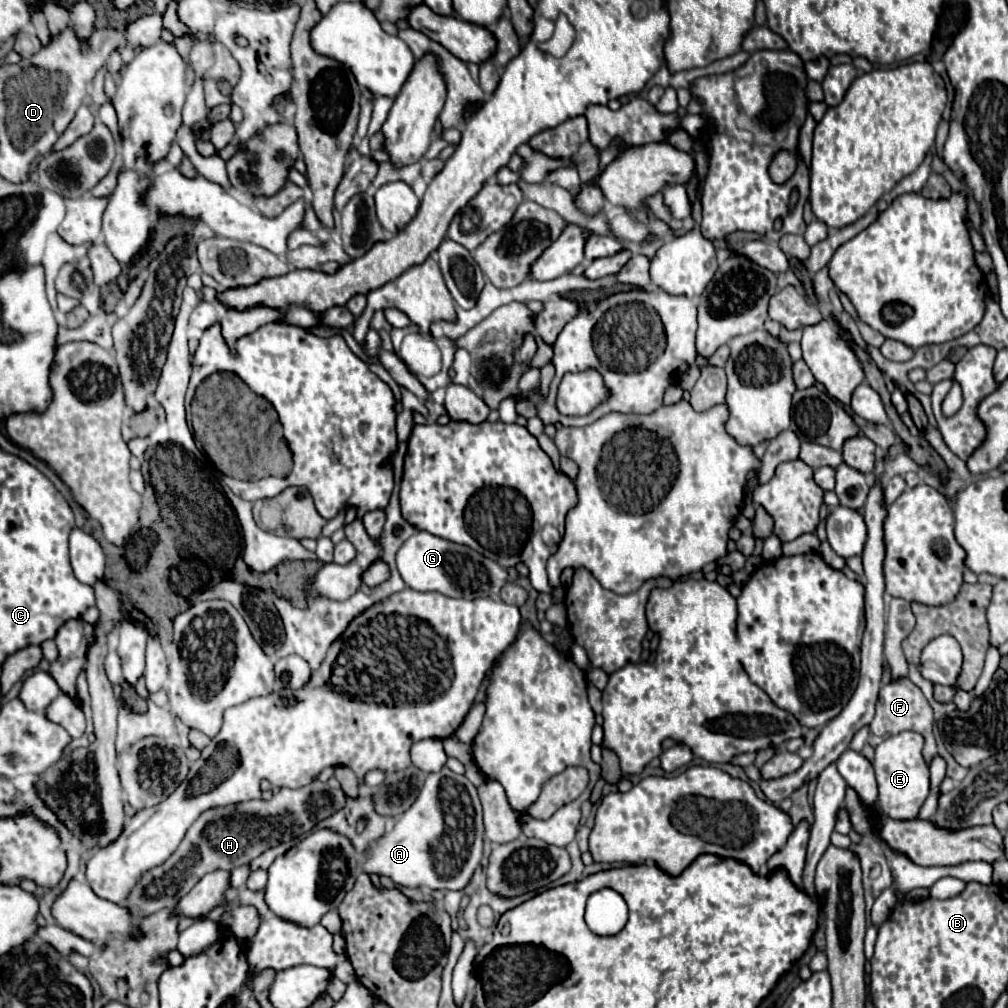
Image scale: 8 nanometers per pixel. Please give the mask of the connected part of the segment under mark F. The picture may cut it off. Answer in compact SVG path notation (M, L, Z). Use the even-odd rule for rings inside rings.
M910 678L892 680L892 682L888 682L880 688L880 696L878 696L878 702L876 702L876 716L870 722L870 730L876 736L900 734L904 730L920 732L926 740L924 758L926 758L926 762L930 762L932 756L936 754L936 740L934 740L934 734L932 734L932 726L934 726L934 710L930 706L930 702L924 698L922 690Z

